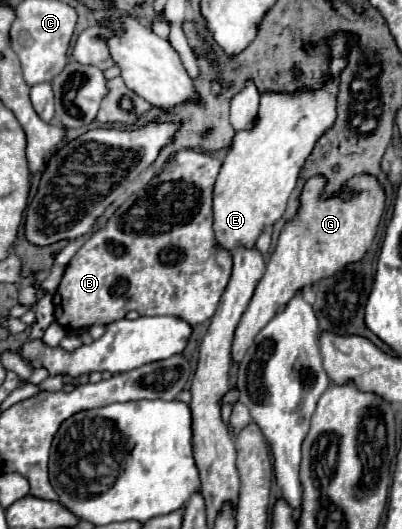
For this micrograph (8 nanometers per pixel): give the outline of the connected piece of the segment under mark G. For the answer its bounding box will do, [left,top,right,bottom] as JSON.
[231,175,385,363]

